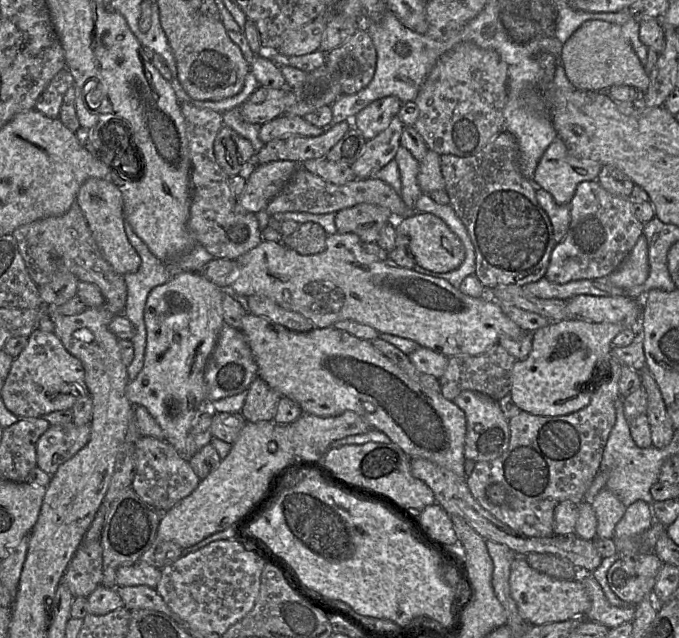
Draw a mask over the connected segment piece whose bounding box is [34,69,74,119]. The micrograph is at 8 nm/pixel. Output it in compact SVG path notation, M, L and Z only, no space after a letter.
M67 69L60 70L41 93L34 108L49 118L58 118L63 97L73 84L70 72Z

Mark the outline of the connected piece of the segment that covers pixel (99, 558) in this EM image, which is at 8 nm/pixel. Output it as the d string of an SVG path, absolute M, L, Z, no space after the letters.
M82 539L81 544L73 555L69 562L61 581L64 582L74 598L82 596L88 597L103 580L103 550L101 546L101 540L84 541Z

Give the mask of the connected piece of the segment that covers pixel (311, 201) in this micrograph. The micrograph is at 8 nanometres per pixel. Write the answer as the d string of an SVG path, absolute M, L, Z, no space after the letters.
M302 165L287 181L281 191L270 200L266 207L266 211L270 216L275 213L285 212L327 214L337 213L342 209L361 203L387 207L392 213L392 220L398 220L404 217L408 211L401 195L389 184L375 176L365 179L355 179L344 185L335 185L308 171Z

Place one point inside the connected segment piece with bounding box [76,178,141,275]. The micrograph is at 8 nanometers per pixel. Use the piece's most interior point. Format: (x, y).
(100, 200)

